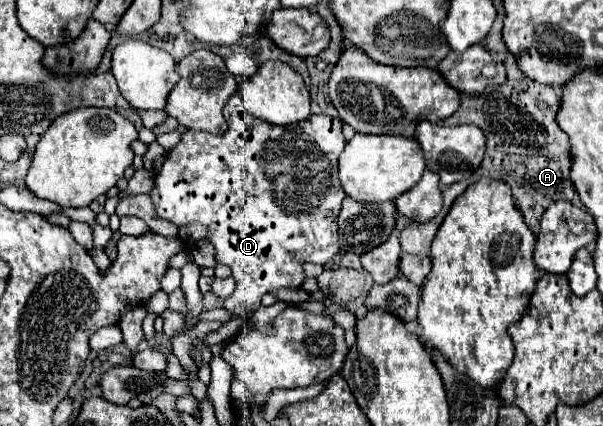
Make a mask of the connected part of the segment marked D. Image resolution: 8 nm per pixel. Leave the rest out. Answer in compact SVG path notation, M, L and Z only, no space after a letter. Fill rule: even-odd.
M239 93L229 97L223 113L227 115L229 129L223 135L187 131L179 145L169 151L167 161L155 175L155 187L149 193L155 209L155 217L187 227L191 223L205 225L209 235L207 241L215 247L217 263L225 263L233 269L237 289L225 299L225 311L231 319L241 317L239 307L247 313L261 305L261 297L279 287L299 287L305 279L303 263L325 265L337 251L337 217L341 201L347 197L337 177L337 159L345 147L343 121L329 115L311 115L299 125L269 125L253 117Z

